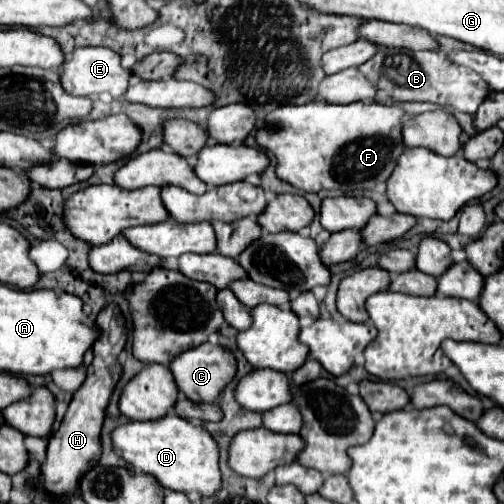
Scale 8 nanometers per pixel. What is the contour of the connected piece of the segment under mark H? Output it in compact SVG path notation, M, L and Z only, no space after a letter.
M106 306L98 318L96 326L100 330L100 336L94 342L94 360L88 366L88 374L84 384L74 392L72 402L66 410L66 416L60 424L60 428L54 432L54 436L48 442L46 448L46 460L42 464L42 476L44 476L44 488L50 494L72 494L78 492L78 480L82 474L86 474L98 460L100 456L100 430L104 422L104 412L110 400L110 394L120 378L120 364L118 364L118 354L126 344L126 332L124 332L124 320L118 312L118 308Z

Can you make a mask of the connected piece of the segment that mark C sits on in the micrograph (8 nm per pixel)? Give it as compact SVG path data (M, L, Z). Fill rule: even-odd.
M210 342L200 344L198 348L186 350L184 354L172 358L172 362L168 364L178 390L192 402L214 402L216 396L220 394L220 390L234 378L236 372L236 360L234 356L222 348L222 346L214 346Z

